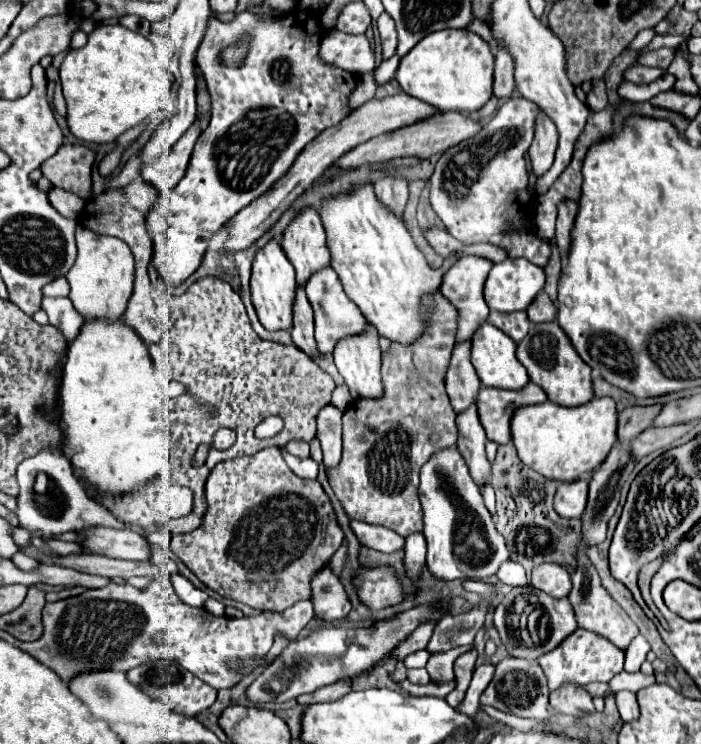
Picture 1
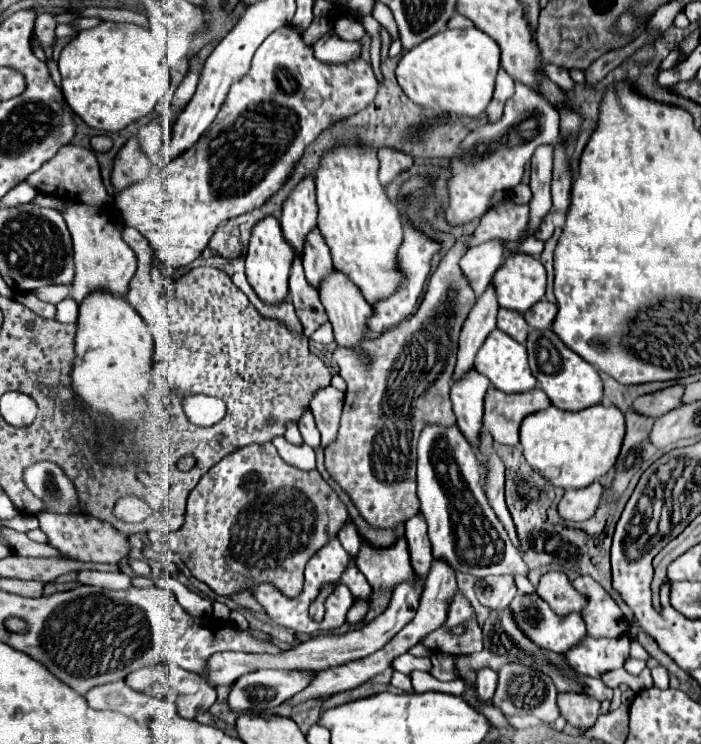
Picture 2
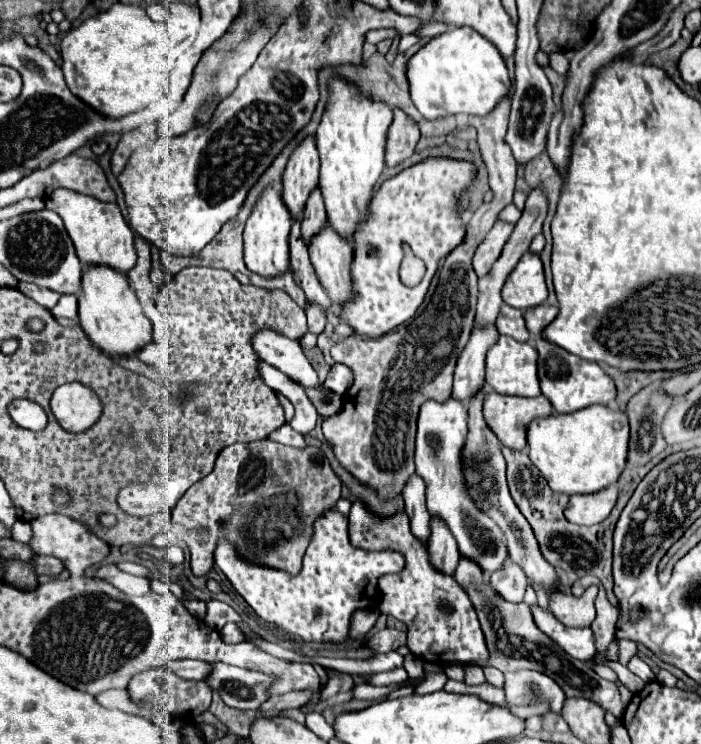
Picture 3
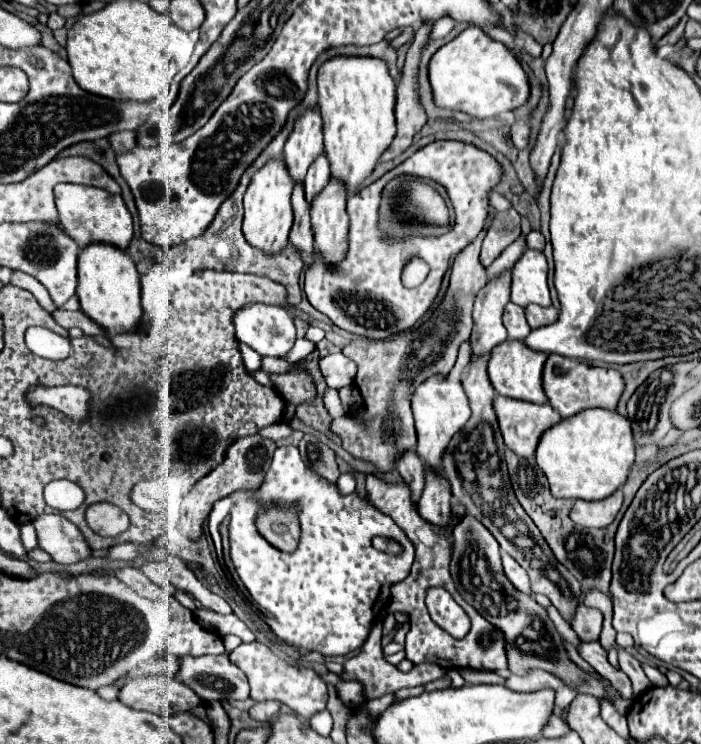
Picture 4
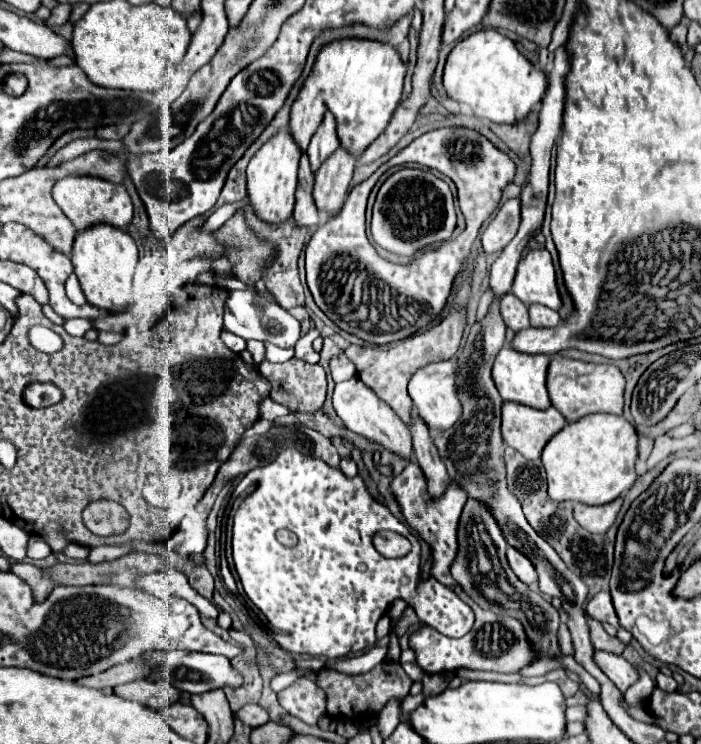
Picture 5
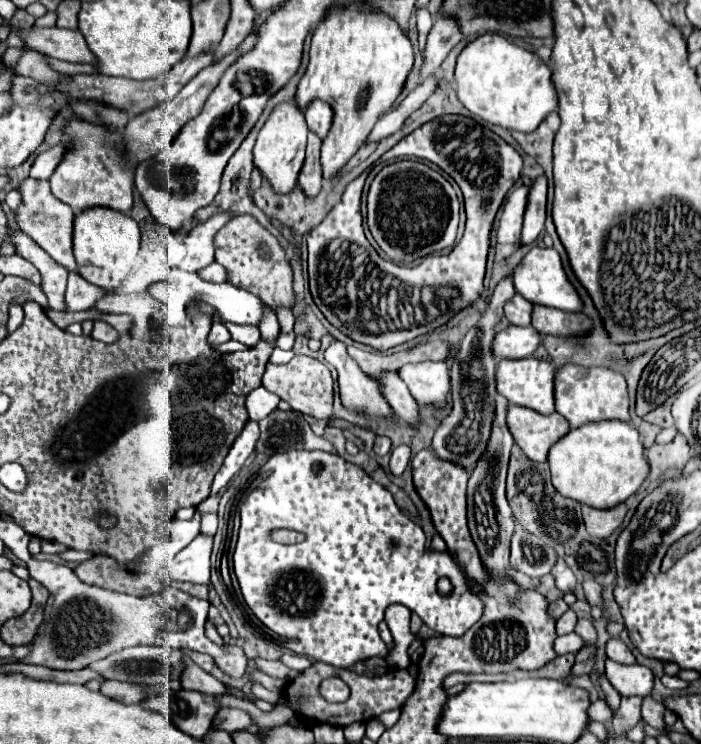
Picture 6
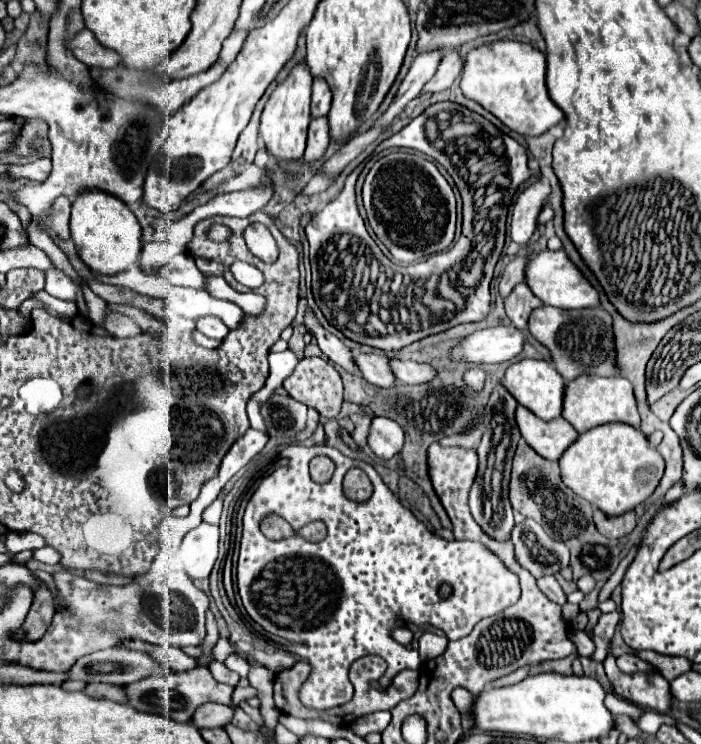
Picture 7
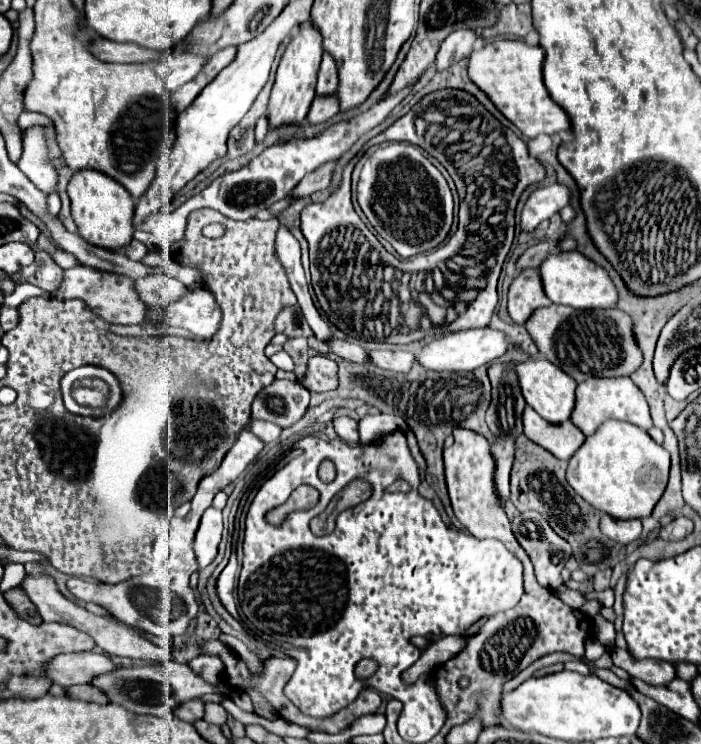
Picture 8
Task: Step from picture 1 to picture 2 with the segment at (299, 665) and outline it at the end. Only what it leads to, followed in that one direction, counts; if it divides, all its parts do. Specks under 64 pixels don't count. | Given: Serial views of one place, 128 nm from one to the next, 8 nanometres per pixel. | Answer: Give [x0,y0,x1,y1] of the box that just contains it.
[230,670,316,712]

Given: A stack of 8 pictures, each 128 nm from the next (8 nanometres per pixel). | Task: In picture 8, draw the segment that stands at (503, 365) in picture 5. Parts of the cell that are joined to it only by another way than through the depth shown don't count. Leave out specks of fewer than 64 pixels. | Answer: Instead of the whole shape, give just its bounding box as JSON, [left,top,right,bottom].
[516,358,576,422]

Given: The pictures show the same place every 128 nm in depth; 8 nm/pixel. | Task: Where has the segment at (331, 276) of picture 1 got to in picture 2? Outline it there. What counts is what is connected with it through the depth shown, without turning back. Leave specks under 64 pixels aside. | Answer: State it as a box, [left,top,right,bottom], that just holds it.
[302,230,334,344]

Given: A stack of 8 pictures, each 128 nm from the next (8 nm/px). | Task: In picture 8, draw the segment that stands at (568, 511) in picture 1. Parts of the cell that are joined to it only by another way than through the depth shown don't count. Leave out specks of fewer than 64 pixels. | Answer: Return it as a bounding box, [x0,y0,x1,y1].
[600,514,642,544]

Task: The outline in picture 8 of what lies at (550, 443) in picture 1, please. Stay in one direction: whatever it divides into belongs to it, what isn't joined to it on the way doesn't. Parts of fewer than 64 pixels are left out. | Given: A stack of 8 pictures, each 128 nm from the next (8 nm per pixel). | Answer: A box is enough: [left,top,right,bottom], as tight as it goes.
[566,420,670,520]

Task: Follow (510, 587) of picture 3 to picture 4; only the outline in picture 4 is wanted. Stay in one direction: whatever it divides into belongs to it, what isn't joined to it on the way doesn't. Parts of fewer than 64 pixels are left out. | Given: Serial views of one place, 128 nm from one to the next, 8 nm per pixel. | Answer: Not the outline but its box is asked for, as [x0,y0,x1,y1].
[502,552,532,594]

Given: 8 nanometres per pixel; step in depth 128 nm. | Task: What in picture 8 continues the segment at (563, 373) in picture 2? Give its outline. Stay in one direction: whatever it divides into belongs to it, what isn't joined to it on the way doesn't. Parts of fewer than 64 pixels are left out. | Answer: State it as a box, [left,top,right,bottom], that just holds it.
[572,378,652,436]

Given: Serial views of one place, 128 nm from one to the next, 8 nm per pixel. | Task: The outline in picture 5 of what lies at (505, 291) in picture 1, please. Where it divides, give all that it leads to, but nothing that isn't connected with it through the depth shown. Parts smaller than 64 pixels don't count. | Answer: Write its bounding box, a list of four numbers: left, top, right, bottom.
[512,248,562,310]

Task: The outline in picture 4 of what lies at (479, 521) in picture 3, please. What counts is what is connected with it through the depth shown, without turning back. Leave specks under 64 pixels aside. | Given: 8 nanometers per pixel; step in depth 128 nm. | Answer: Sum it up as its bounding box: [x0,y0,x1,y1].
[412,342,470,472]

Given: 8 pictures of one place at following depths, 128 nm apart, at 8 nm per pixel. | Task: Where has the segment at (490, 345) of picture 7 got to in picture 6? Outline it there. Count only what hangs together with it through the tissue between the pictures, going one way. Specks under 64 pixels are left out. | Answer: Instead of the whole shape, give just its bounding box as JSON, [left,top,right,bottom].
[494,326,542,360]

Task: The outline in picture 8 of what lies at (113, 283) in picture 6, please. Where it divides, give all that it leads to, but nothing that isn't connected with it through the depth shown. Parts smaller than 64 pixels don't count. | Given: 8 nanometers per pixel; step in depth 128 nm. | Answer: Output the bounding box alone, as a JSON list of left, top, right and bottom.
[68,170,134,250]

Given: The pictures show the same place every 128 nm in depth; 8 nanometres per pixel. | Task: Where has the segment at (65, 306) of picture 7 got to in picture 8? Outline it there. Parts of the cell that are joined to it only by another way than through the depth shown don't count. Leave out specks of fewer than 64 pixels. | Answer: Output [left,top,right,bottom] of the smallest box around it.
[4,284,48,308]

